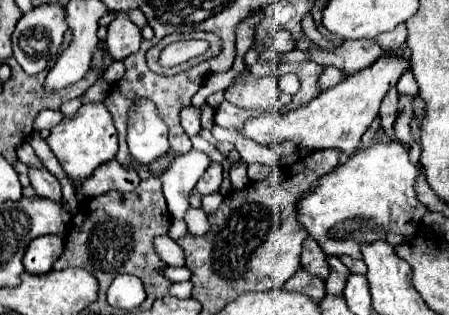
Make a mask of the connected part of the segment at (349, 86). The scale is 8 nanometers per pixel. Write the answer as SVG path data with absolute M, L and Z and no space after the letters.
M380 56L374 66L346 76L344 82L340 82L334 88L324 90L320 96L316 96L308 106L300 106L296 110L284 112L284 114L260 114L254 118L248 118L244 126L240 128L240 134L262 144L262 146L274 146L278 142L290 140L298 148L306 150L324 150L324 148L338 148L346 156L354 156L360 138L366 132L366 128L372 124L372 120L378 116L378 108L386 92L396 86L398 78L410 64L402 60L402 56Z

